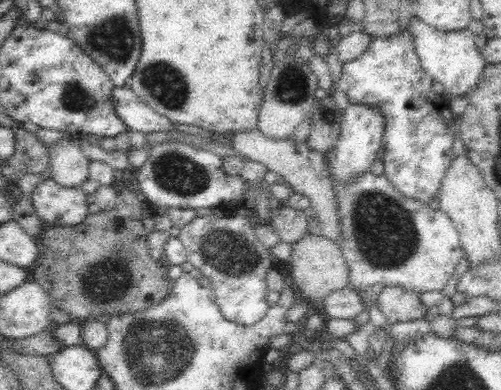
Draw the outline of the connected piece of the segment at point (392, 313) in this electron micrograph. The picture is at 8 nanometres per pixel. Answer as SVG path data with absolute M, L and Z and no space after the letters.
M397 286L384 287L376 298L381 312L396 322L423 318L428 311L428 308L421 303L419 294Z

